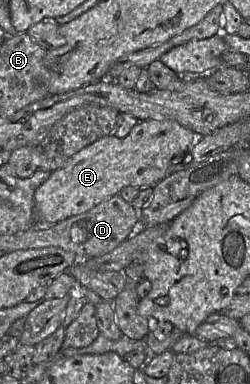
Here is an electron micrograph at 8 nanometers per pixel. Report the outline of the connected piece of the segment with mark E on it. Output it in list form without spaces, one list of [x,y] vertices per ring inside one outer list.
[[[145,120],[139,121],[130,131],[130,133],[124,138],[118,138],[113,134],[109,136],[105,136],[92,144],[86,146],[75,155],[73,155],[61,168],[54,170],[50,173],[49,178],[41,184],[34,193],[34,213],[38,223],[40,224],[56,224],[59,223],[67,218],[70,218],[75,215],[82,214],[86,211],[89,211],[96,205],[106,201],[107,199],[118,195],[119,192],[126,186],[133,186],[136,188],[154,188],[156,184],[161,181],[163,178],[168,176],[168,169],[171,165],[176,163],[181,164],[184,162],[184,159],[178,162],[178,159],[182,158],[188,152],[191,152],[192,155],[192,148],[193,143],[196,140],[196,134],[191,130],[183,127],[178,122],[173,120]]]

